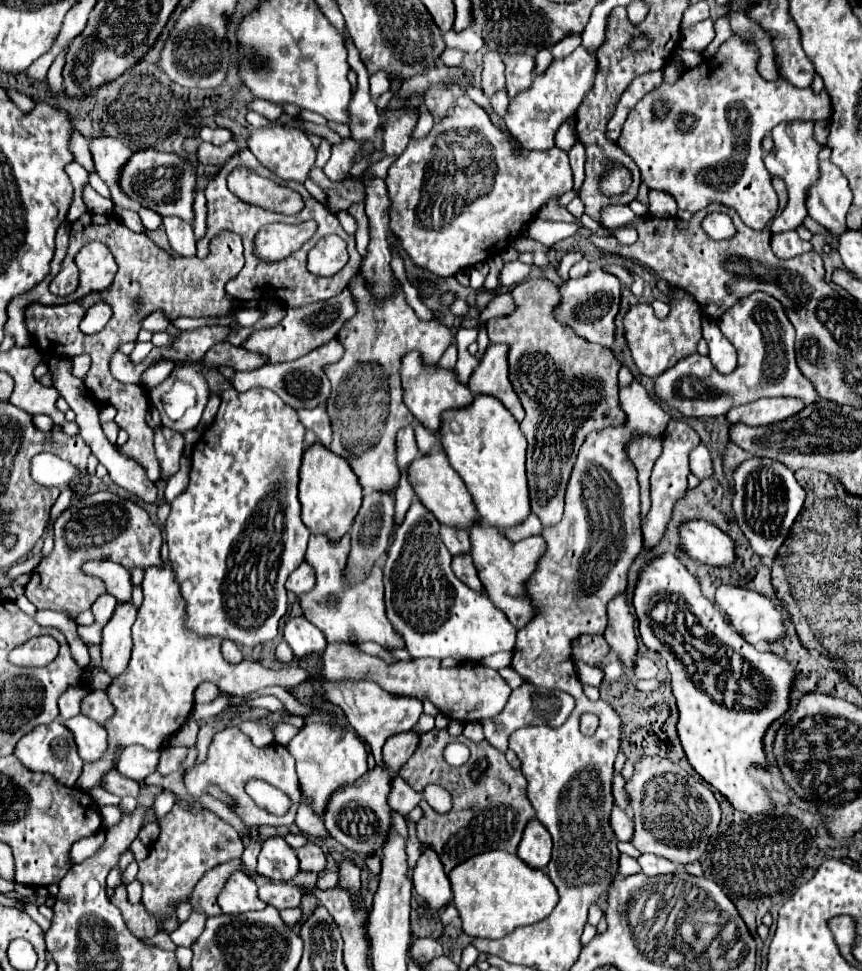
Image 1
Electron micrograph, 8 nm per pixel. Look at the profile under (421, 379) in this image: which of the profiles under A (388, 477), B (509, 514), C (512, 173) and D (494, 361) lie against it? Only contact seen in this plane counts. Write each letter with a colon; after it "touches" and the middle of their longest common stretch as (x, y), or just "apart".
A: touches (401, 381)
B: touches (451, 408)
C: apart
D: touches (470, 389)

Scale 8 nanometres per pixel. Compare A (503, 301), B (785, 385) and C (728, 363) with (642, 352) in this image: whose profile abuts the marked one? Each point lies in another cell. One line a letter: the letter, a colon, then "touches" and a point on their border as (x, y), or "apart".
A: apart
B: touches (674, 364)
C: touches (701, 327)

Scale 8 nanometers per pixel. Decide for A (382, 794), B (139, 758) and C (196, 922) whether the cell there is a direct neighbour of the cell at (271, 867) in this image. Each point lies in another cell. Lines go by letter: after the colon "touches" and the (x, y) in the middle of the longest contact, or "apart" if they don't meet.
A: apart
B: apart
C: apart

